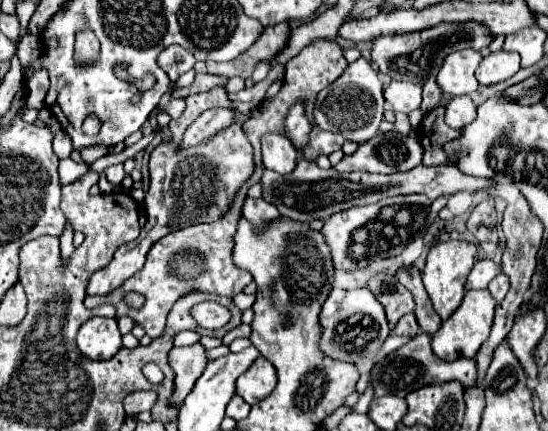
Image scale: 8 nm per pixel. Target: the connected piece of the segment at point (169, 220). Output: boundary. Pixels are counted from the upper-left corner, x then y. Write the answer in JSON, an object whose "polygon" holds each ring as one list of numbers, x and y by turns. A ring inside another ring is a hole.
{"polygon":[[215,86,207,92,185,98,185,102,187,102,185,112,177,120,171,120,171,142,163,142,155,146,155,150,151,152,151,162,149,162,151,186,145,196,145,212,147,212,145,228,141,230,137,240,119,246,113,260,91,276,87,294,107,294,113,288,121,286,127,278,137,274,145,264,145,256,149,248,159,238,167,236,169,232,175,232,175,230,181,230,193,224,203,224,203,222,211,224,223,218,229,212,239,188,253,174,255,170,253,146,249,144,243,132,243,124,247,116,233,108,233,104,225,96,225,88],[217,106,229,108,233,112,235,122,229,128,219,130,213,138,209,138,203,144,197,144,193,148,181,148,185,130,199,118,199,114,203,114,209,108,217,108]]}

